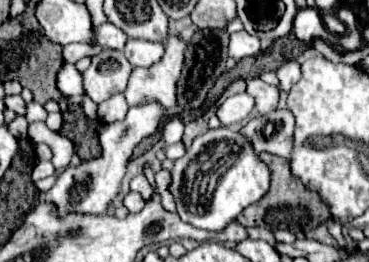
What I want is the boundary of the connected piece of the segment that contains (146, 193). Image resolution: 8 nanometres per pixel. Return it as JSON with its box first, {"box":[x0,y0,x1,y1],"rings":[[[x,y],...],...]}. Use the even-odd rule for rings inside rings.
{"box":[130,174,152,200],"rings":[[[138,174],[136,178],[132,178],[132,180],[130,180],[130,190],[140,192],[140,194],[144,196],[144,200],[146,200],[146,198],[150,198],[150,194],[152,194],[152,186],[148,184],[148,180],[146,180],[142,174]]]}

